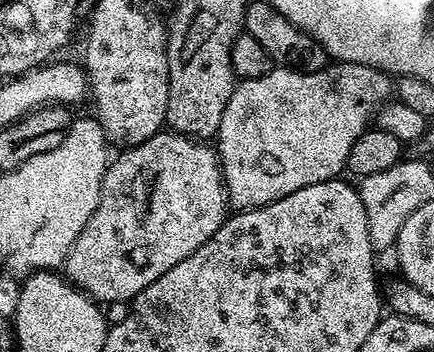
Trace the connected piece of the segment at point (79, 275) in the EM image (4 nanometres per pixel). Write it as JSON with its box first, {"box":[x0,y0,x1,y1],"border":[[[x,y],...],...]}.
{"box":[61,131,229,303],"border":[[[160,131],[149,139],[145,139],[139,145],[124,148],[120,152],[123,154],[116,161],[114,158],[108,164],[103,176],[103,186],[101,187],[97,211],[93,211],[89,223],[85,223],[81,235],[77,235],[77,239],[73,243],[66,261],[61,266],[67,280],[78,285],[80,289],[86,291],[100,303],[106,303],[106,301],[124,301],[124,303],[127,303],[136,297],[138,293],[145,291],[145,287],[149,287],[149,283],[161,279],[161,275],[165,275],[165,271],[169,271],[169,267],[173,267],[178,261],[185,259],[189,255],[193,255],[193,251],[197,251],[197,247],[201,247],[201,243],[208,241],[222,227],[224,221],[227,220],[229,216],[229,202],[227,200],[227,190],[223,187],[223,170],[219,167],[219,154],[212,146],[210,149],[207,145],[210,144],[194,137],[187,137],[184,133]]]}

